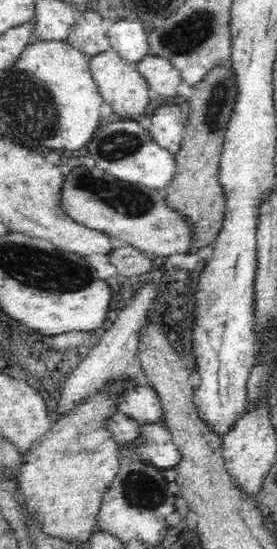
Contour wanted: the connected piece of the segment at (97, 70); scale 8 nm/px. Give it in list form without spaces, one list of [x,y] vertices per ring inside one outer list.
[[[112,50],[92,57],[90,69],[93,79],[100,86],[103,102],[108,102],[121,120],[140,120],[150,104],[150,95],[148,81],[140,74],[135,64],[124,61],[115,50]]]

